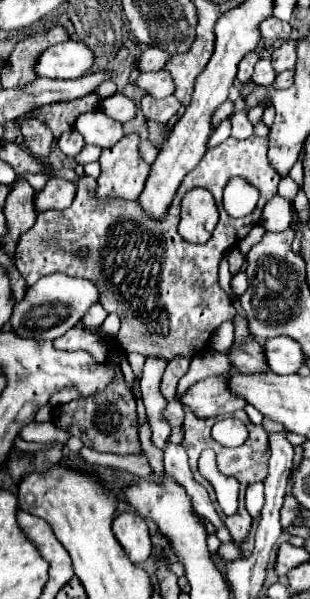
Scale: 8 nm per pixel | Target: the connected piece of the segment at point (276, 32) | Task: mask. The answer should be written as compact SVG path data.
M275 17L263 21L263 25L261 25L261 37L265 37L265 39L285 39L287 41L289 31L291 31L289 23L283 23Z

